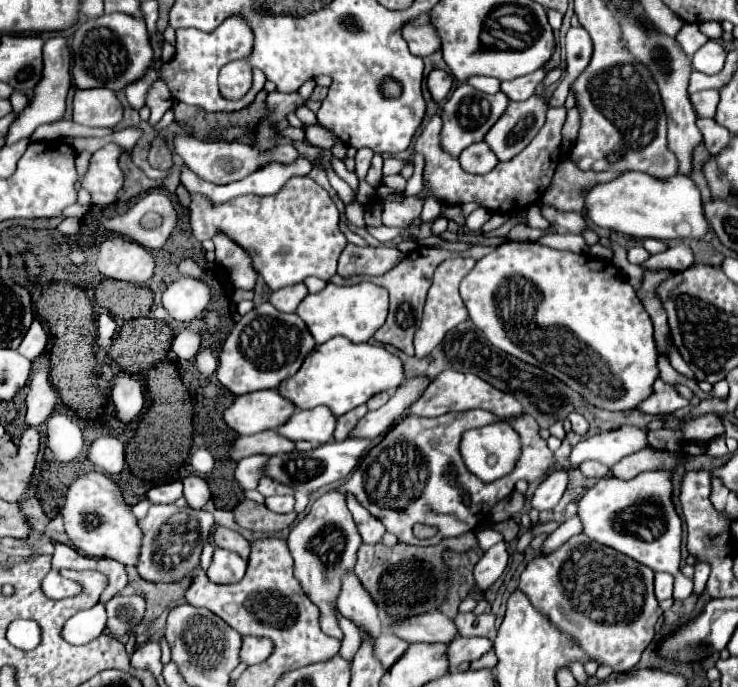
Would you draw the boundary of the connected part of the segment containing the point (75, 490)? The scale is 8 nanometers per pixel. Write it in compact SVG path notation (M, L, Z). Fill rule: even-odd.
M100 472L80 474L66 490L64 506L60 508L70 544L94 558L112 558L124 566L138 566L138 550L142 546L142 530L132 508L124 502L120 486Z

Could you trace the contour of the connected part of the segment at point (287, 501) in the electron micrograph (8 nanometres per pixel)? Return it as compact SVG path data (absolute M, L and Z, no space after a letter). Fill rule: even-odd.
M270 496L266 498L266 506L272 512L280 512L280 514L284 514L286 510L290 512L294 508L294 496Z

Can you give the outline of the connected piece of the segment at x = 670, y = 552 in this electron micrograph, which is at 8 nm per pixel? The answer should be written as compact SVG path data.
M664 470L642 472L632 480L604 476L578 500L577 514L584 526L582 532L596 544L610 546L654 572L676 574L680 568L682 520L678 518L670 496L670 474Z

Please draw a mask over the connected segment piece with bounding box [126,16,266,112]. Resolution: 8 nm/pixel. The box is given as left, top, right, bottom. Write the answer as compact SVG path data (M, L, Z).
M228 16L214 32L206 34L206 32L200 32L200 30L194 30L194 28L182 28L182 30L176 30L176 54L174 58L164 64L160 70L150 70L146 72L146 76L134 84L130 84L126 88L126 98L128 98L128 104L132 108L142 108L144 106L144 94L148 90L148 86L158 78L162 76L172 92L172 98L178 100L178 102L184 102L184 104L192 104L192 106L202 106L206 112L230 112L230 110L242 110L246 108L254 96L262 90L266 78L260 70L254 70L254 84L252 88L248 90L248 94L240 100L226 100L220 92L218 92L218 72L224 64L228 62L234 62L234 60L242 60L242 58L248 58L250 52L252 52L252 46L254 46L254 34L250 30L250 24L246 24L246 20L242 16Z

